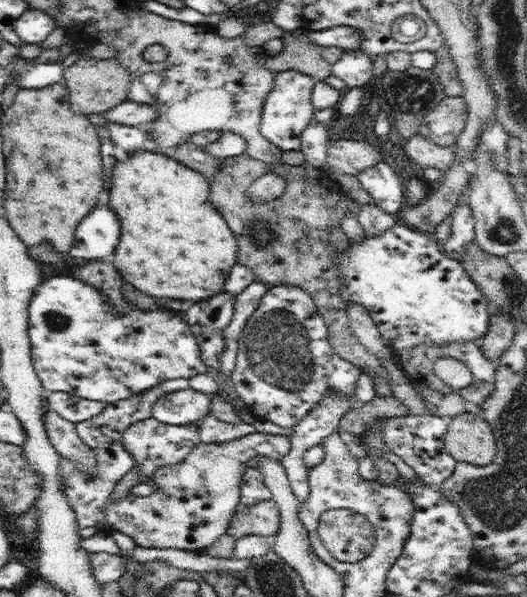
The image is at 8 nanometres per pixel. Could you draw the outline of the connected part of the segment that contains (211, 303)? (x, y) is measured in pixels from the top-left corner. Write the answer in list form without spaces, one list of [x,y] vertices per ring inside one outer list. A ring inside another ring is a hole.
[[[226,291],[205,301],[194,302],[182,312],[201,348],[208,375],[220,379],[220,357],[224,350],[224,331],[234,314],[235,298]]]

